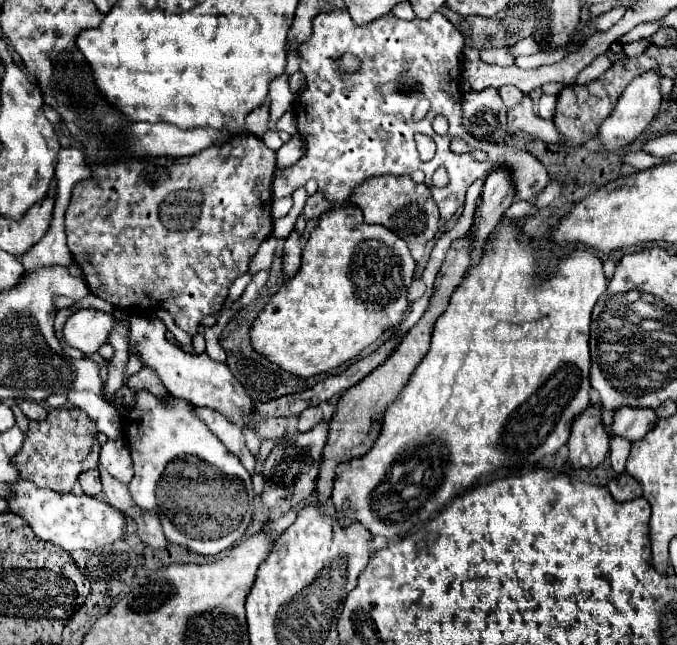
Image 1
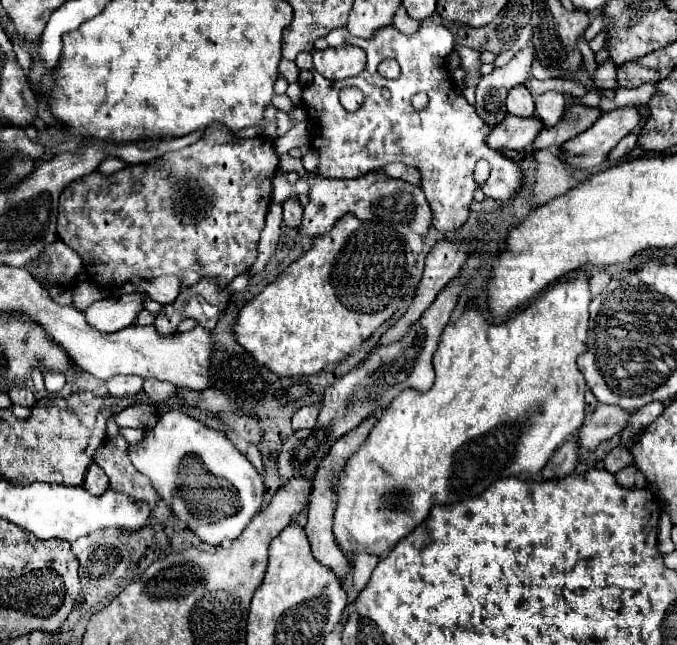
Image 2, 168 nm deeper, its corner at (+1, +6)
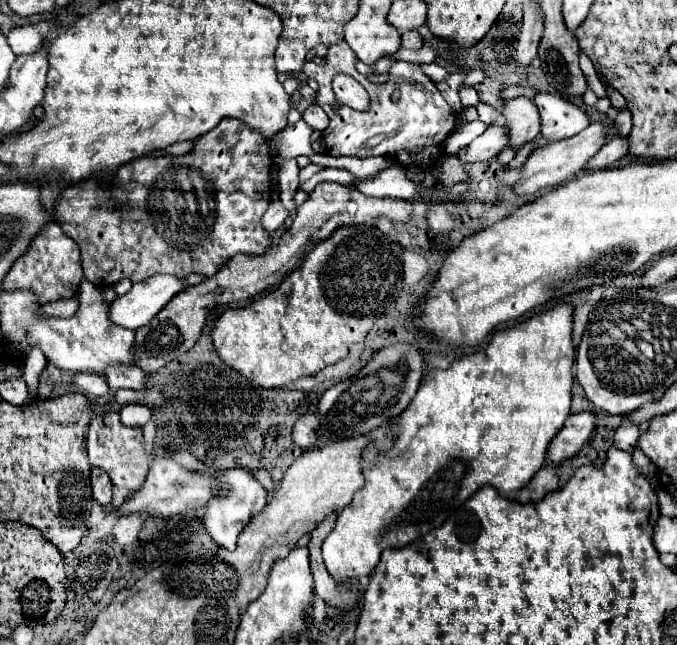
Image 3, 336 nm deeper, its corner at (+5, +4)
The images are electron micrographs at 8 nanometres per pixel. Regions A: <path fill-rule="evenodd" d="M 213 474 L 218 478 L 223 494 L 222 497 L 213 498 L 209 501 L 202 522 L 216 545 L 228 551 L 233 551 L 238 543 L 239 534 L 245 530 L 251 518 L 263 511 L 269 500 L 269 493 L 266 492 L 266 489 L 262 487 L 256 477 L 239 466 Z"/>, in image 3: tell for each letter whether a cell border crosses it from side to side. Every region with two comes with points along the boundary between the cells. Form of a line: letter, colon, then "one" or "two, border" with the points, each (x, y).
A: one

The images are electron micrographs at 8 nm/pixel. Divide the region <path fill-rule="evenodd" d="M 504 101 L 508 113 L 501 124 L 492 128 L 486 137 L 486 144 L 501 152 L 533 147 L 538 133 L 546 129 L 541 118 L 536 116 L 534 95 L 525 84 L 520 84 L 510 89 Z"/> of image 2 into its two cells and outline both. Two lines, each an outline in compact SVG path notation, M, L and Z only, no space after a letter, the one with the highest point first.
M525 84L511 88L504 101L507 111L513 116L536 116L534 95L529 92Z
M507 113L505 120L492 128L486 137L486 144L497 151L516 149L523 151L527 147L533 147L533 142L546 125L538 116L520 117Z

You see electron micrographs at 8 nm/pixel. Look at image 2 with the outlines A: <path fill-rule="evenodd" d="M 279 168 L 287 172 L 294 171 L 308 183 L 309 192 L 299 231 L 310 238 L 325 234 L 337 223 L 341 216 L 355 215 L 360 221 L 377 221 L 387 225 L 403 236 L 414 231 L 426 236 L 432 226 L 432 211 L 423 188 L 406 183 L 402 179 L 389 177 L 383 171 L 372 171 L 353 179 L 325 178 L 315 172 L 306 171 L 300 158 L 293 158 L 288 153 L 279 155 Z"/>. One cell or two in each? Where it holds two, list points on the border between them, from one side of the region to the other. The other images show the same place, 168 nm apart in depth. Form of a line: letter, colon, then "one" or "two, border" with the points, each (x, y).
A: one

